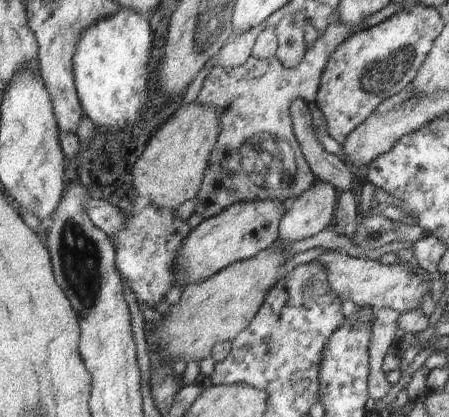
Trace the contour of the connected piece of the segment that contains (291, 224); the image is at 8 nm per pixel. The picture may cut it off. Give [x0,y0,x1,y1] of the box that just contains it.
[277,179,336,242]

